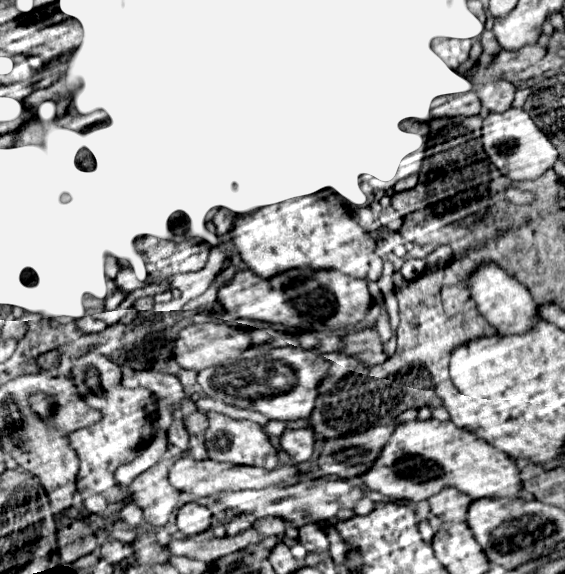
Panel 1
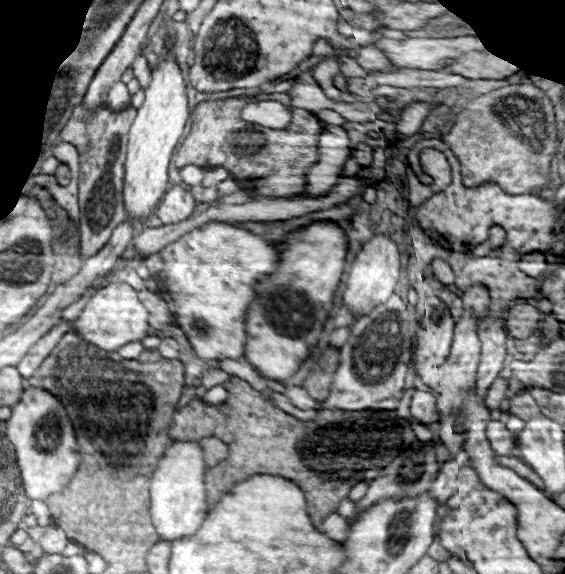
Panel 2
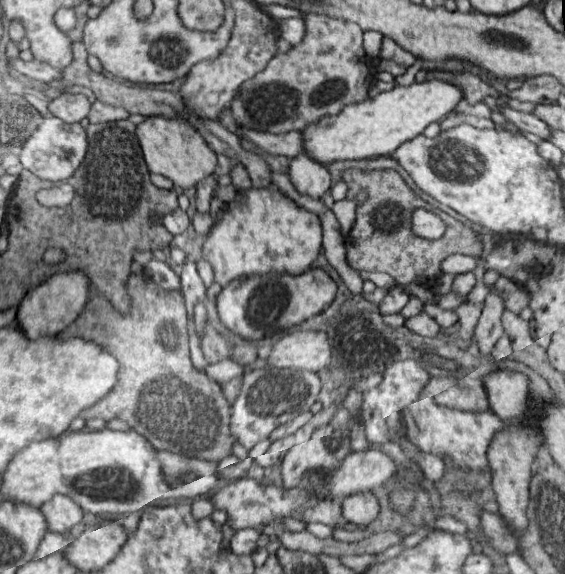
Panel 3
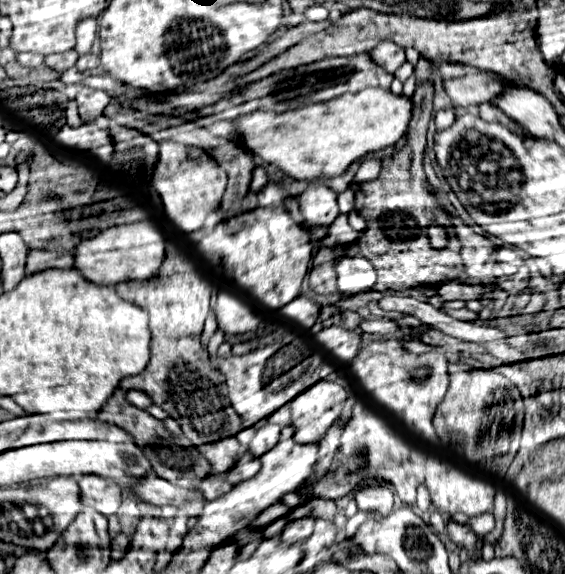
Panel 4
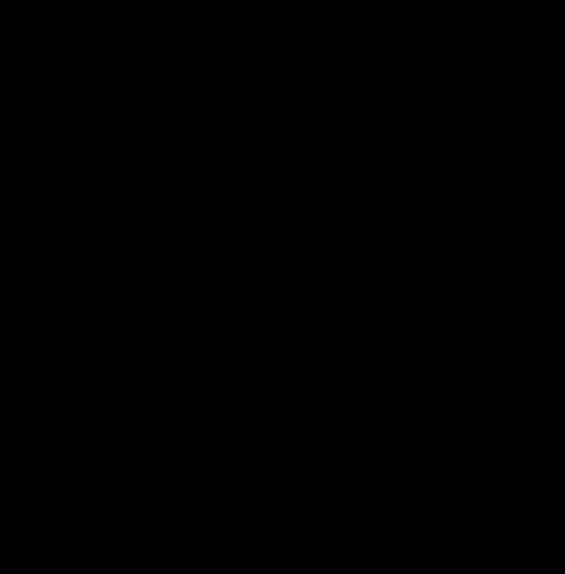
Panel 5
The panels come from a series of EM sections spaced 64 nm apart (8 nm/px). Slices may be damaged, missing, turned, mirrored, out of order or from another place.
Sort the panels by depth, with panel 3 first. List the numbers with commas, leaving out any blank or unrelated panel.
3, 1, 2, 4

